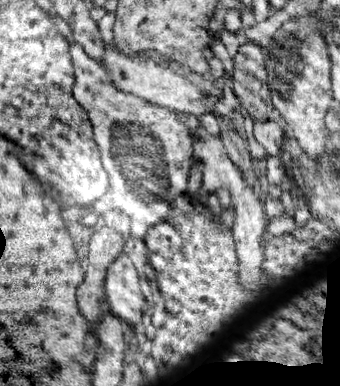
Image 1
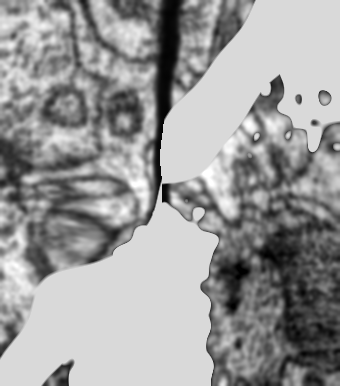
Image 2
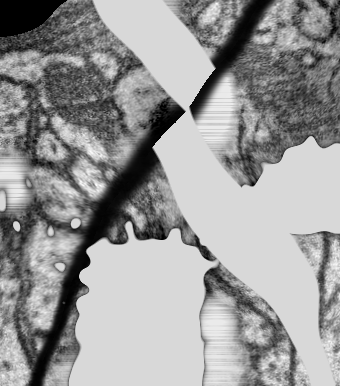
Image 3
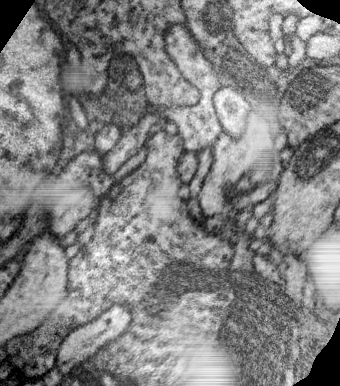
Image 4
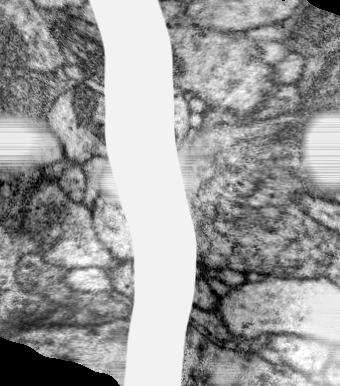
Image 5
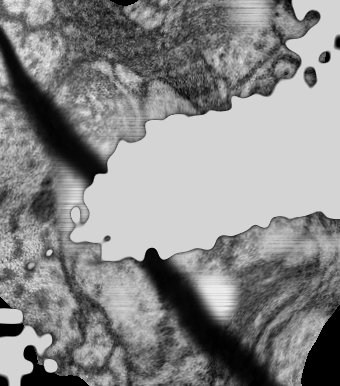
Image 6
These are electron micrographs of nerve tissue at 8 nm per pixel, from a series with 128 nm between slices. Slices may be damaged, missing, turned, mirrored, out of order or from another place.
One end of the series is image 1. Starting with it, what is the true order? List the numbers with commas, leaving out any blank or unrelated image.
1, 2, 4, 5, 6, 3

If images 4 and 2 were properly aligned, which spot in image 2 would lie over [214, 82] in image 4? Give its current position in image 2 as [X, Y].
[151, 59]

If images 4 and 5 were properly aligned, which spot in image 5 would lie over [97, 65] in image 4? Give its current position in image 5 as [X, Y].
[18, 300]

